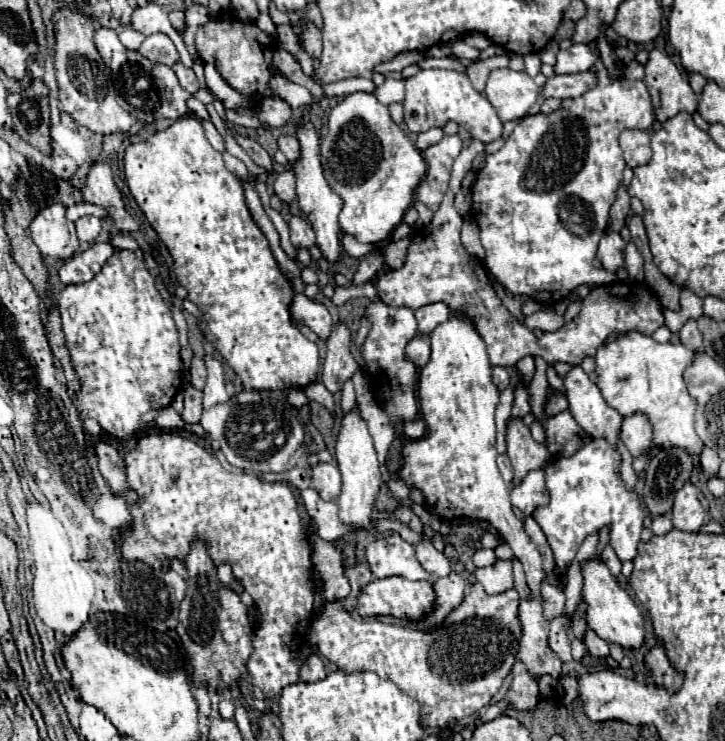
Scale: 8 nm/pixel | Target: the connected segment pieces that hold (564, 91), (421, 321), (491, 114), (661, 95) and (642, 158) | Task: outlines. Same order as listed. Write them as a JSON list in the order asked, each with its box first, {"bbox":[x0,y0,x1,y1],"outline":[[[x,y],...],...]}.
[{"bbox":[540,73,594,99],"outline":[[[576,73],[576,75],[554,75],[546,79],[546,85],[540,89],[542,97],[554,97],[554,99],[566,99],[566,97],[578,97],[586,93],[594,85],[594,77],[590,73]]]},{"bbox":[416,303,450,335],"outline":[[[444,303],[426,305],[424,309],[416,309],[416,321],[418,321],[418,335],[430,335],[440,323],[446,323],[450,319],[450,309]]]},{"bbox":[404,69,502,145],"outline":[[[426,69],[406,79],[404,99],[404,123],[412,133],[424,133],[432,127],[444,127],[448,121],[462,125],[470,137],[484,145],[502,137],[502,121],[498,119],[490,101],[478,93],[468,75],[452,69]]]},{"bbox":[644,49,696,123],"outline":[[[658,49],[650,53],[646,63],[644,83],[650,91],[654,115],[660,123],[666,123],[674,115],[686,111],[690,115],[696,113],[696,93],[692,91],[686,75],[678,71],[672,59]]]},{"bbox":[620,129,652,169],"outline":[[[628,129],[628,131],[620,133],[620,147],[624,151],[624,161],[630,169],[646,165],[652,157],[650,135],[646,131]]]}]

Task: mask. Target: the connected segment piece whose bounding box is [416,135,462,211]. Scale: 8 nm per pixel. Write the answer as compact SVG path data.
M446 135L440 143L422 151L428 169L424 181L420 181L416 189L416 199L422 201L430 211L436 211L440 207L440 201L448 189L452 163L460 155L460 151L462 151L462 139L458 135L452 137Z

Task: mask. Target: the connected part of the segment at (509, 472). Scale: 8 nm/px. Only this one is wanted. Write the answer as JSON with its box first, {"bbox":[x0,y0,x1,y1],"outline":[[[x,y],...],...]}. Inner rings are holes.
{"bbox":[498,455,514,483],"outline":[[[498,455],[498,469],[500,469],[504,481],[512,483],[512,479],[514,479],[514,467],[512,467],[508,455]]]}

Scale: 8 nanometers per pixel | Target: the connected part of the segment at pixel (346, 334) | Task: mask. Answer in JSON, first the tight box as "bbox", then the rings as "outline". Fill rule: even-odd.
{"bbox":[322,323,358,393],"outline":[[[338,323],[328,337],[328,353],[322,363],[322,383],[330,393],[338,393],[342,383],[352,377],[358,363],[350,355],[350,331]]]}

